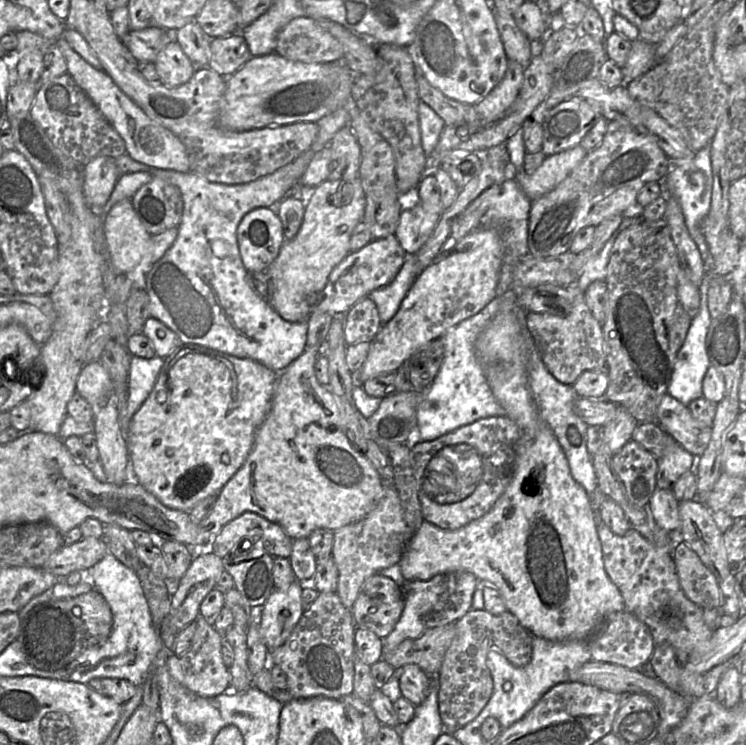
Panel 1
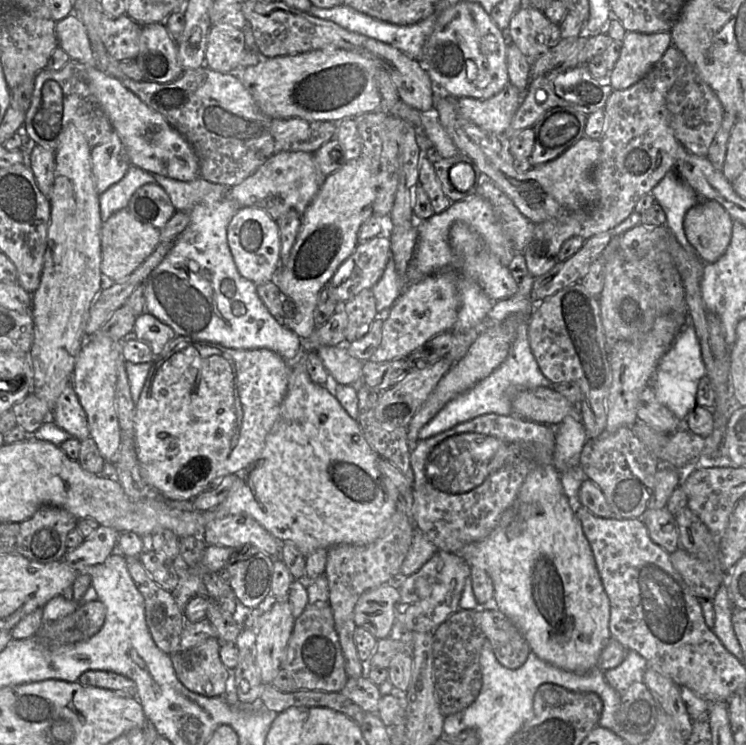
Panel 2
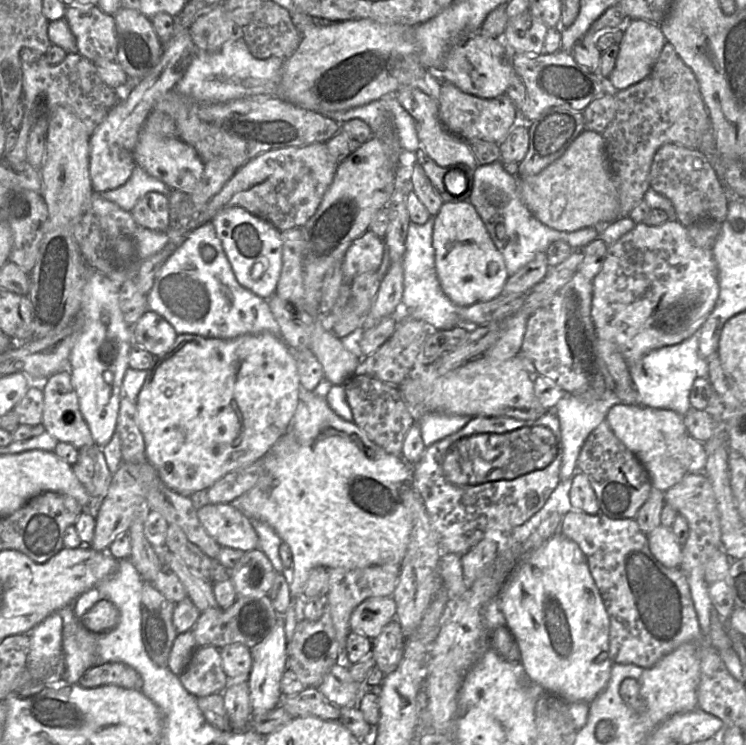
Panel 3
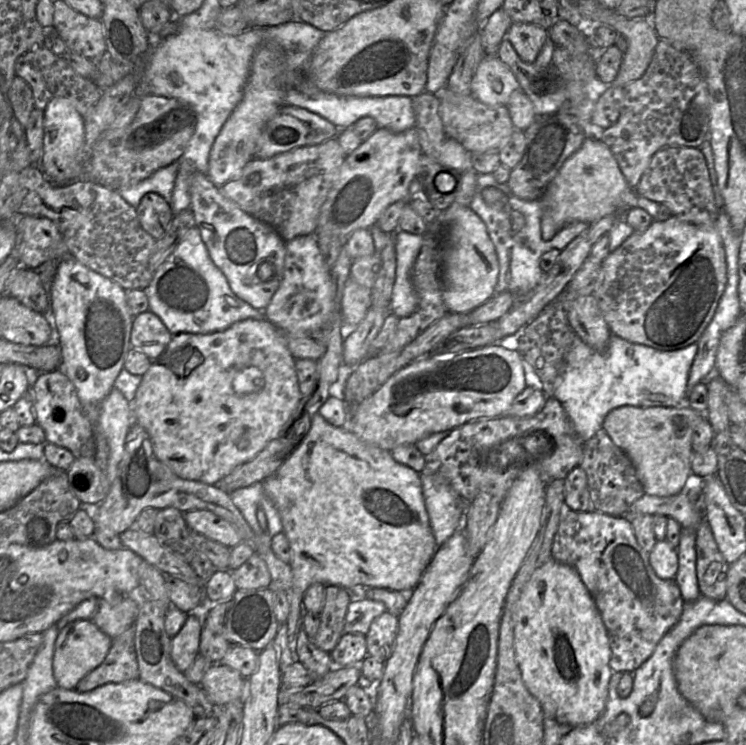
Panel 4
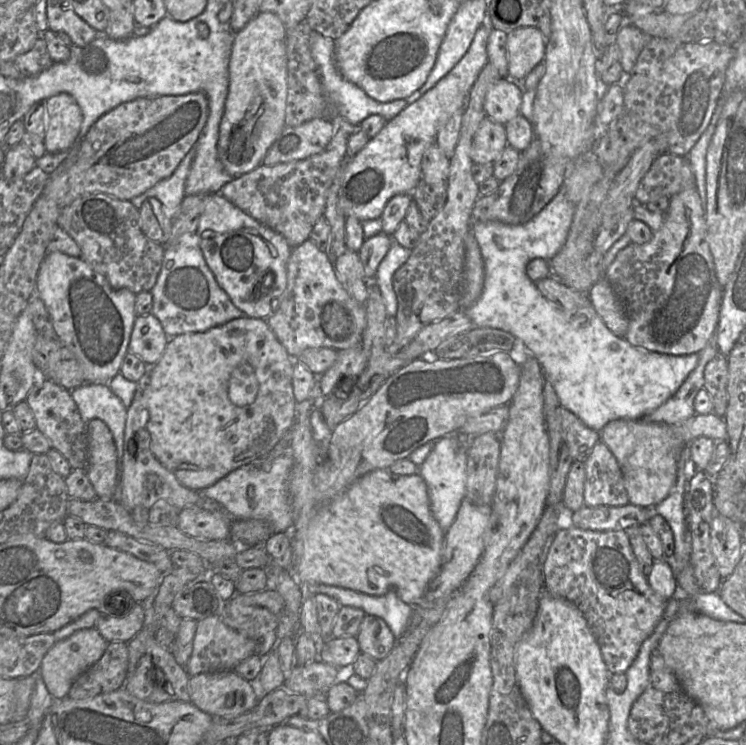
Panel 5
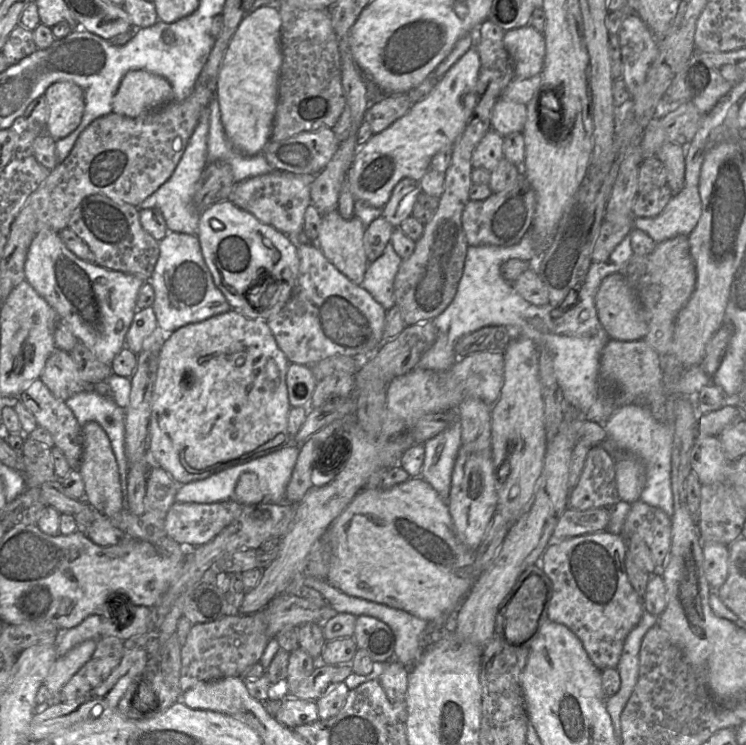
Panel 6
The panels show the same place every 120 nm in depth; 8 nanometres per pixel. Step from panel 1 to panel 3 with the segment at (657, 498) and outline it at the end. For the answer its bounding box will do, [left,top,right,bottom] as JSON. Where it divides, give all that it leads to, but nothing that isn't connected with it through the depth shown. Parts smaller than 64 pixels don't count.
[648,525,682,568]

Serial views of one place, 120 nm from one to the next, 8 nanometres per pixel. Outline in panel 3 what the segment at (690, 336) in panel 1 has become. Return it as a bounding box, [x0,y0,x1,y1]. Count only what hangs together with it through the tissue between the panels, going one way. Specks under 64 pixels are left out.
[629,334,700,417]

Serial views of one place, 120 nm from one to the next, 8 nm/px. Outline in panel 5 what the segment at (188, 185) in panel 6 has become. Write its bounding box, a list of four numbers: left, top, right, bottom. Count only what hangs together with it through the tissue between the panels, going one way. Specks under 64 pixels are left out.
[130,145,196,221]

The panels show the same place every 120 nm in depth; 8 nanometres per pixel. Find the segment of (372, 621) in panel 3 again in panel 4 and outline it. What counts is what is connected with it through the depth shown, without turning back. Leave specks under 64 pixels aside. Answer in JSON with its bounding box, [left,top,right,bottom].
[345,599,386,635]

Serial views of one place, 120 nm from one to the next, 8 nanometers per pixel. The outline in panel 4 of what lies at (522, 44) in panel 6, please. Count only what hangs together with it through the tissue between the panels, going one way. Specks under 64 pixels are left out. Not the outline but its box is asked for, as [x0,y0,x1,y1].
[506,23,548,63]

